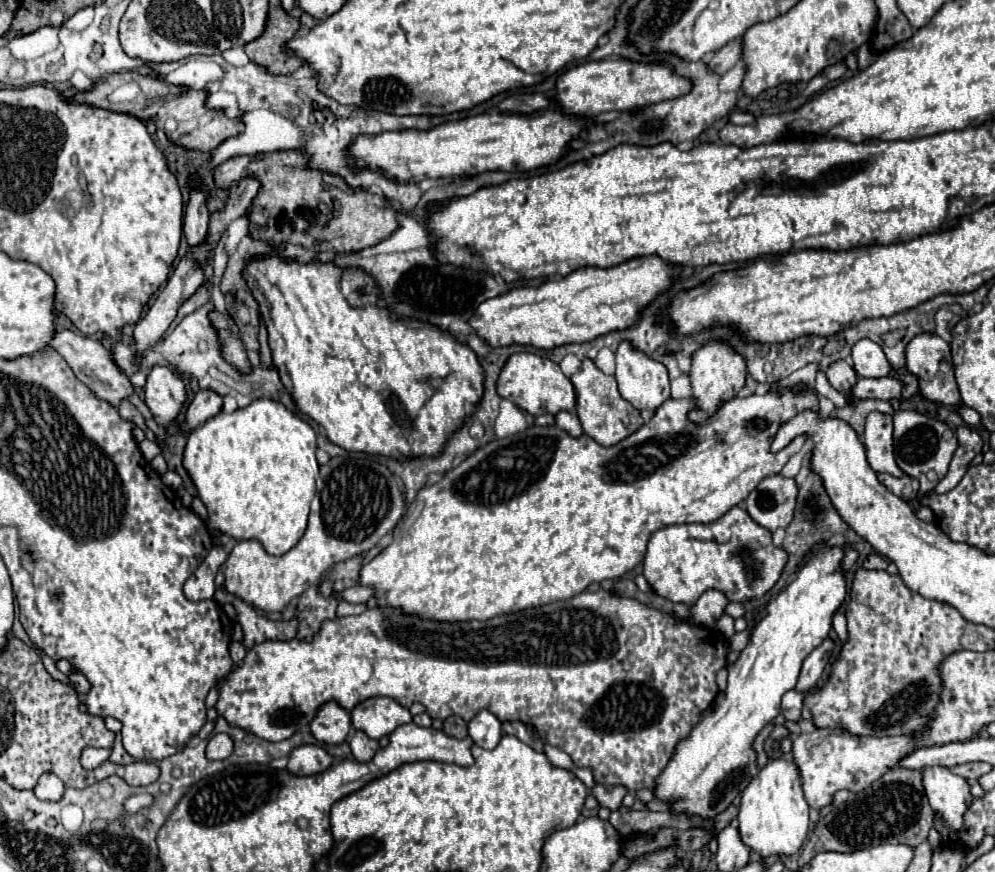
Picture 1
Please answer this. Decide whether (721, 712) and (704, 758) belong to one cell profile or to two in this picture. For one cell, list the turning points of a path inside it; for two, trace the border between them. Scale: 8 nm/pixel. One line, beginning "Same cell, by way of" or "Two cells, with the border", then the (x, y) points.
Same cell, by way of (708, 726)

